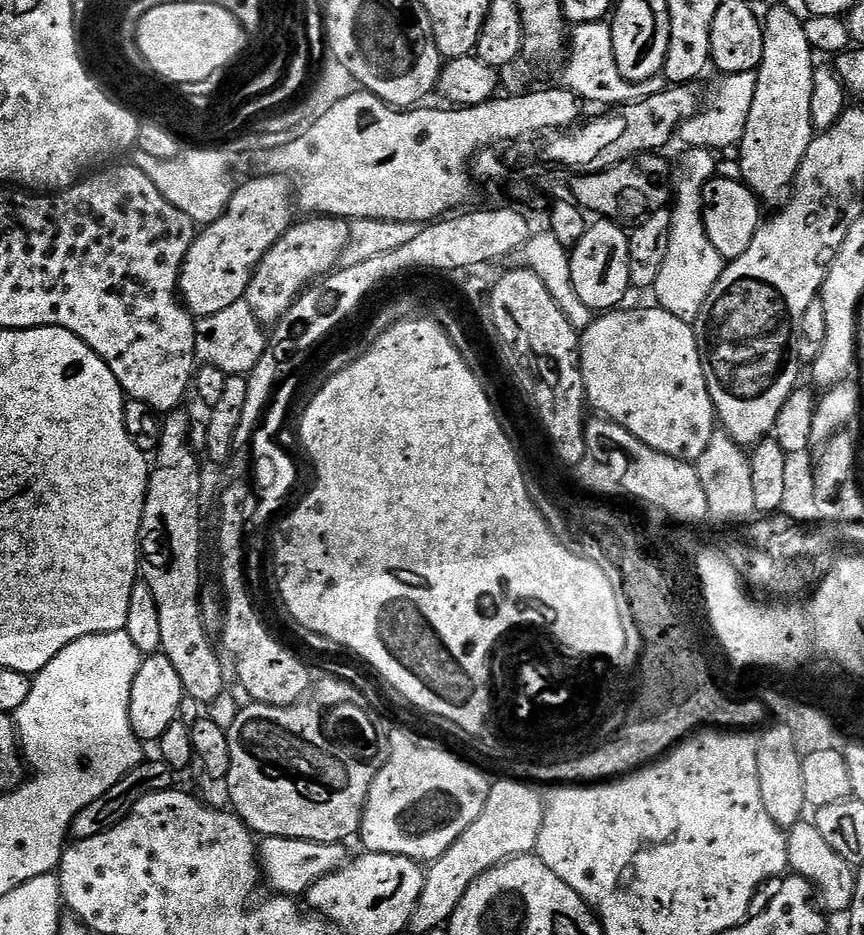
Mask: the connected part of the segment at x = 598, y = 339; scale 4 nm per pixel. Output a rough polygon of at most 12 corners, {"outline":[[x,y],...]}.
{"outline":[[659,306],[580,332],[587,403],[695,462],[718,428],[689,321]]}

